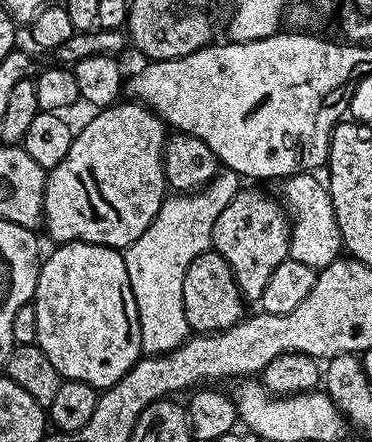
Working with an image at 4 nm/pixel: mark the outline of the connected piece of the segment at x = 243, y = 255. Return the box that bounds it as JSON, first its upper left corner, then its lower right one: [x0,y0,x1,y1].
[212,188,290,302]

